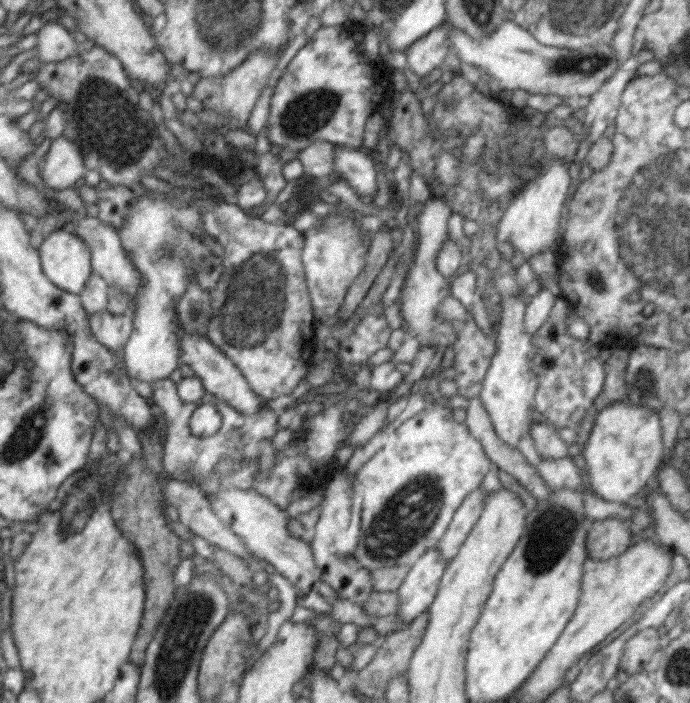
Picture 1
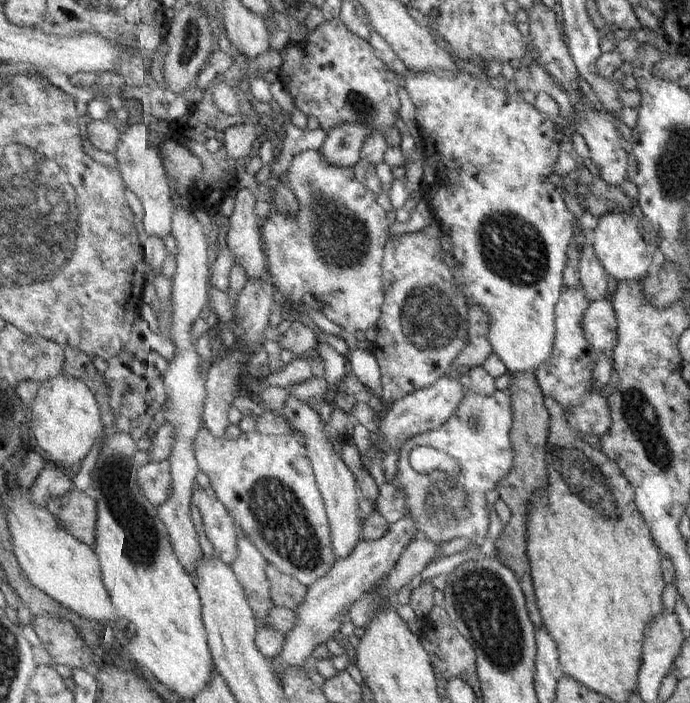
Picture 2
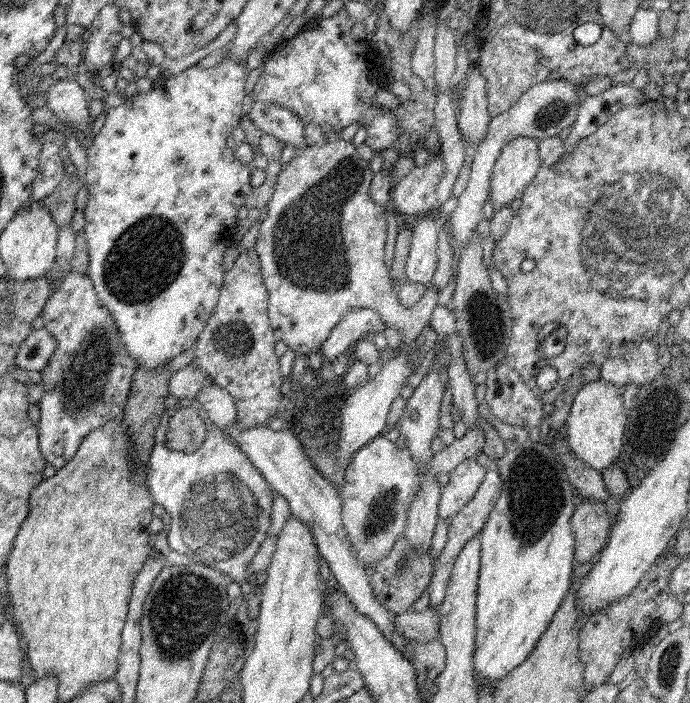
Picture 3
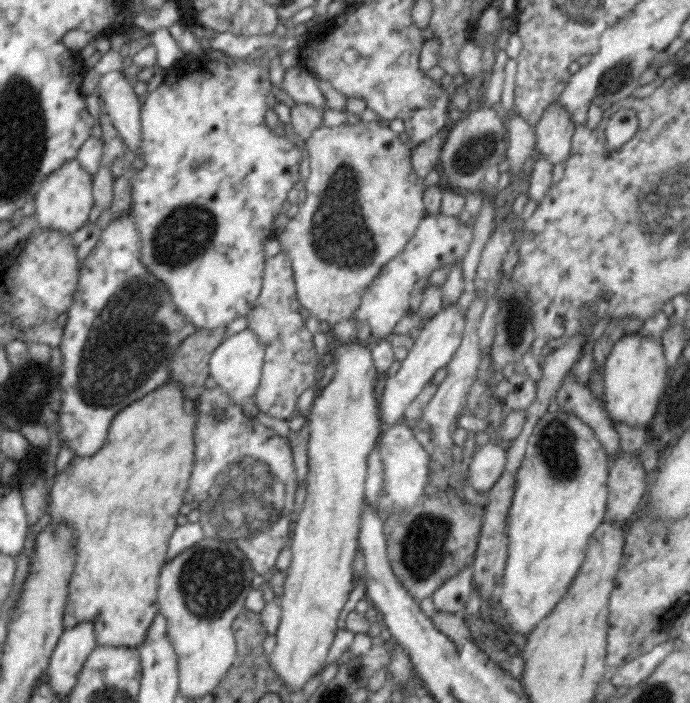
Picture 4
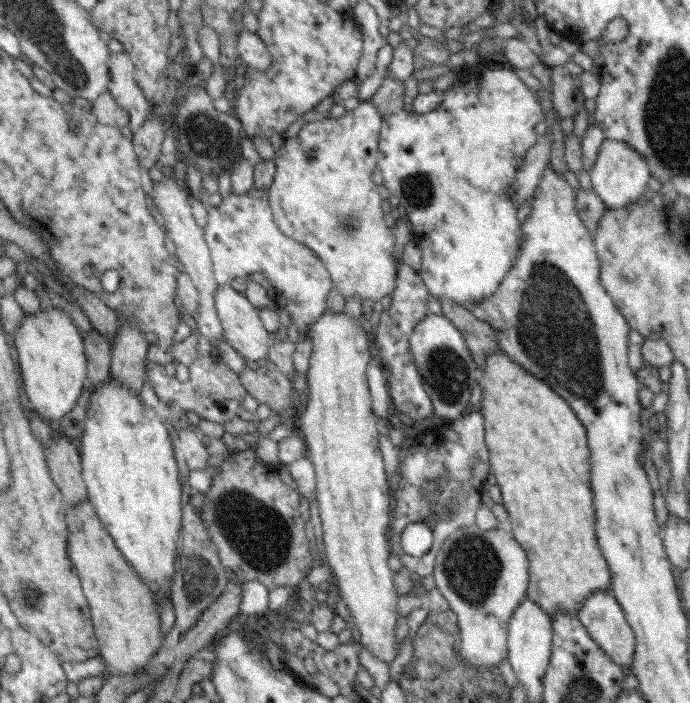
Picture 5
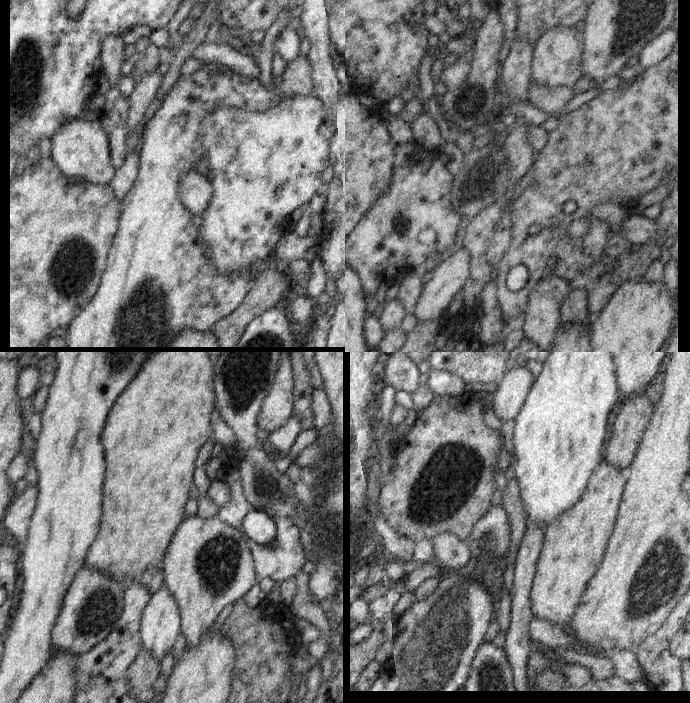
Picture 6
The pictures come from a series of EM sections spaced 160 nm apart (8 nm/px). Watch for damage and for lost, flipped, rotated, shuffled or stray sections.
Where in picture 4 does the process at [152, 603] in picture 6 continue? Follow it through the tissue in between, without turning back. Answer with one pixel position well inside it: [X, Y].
[160, 685]

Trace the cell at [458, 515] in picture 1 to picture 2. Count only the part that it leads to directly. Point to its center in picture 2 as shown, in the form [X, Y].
[217, 524]

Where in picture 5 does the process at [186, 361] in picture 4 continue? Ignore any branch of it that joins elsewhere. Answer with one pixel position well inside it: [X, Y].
[479, 338]

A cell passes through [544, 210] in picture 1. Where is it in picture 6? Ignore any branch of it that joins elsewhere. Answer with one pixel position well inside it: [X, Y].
[558, 57]

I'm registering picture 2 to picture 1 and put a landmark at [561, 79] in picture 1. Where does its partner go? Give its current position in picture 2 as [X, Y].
[124, 58]

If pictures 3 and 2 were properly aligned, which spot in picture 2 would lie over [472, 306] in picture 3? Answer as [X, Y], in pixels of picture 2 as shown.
[181, 300]

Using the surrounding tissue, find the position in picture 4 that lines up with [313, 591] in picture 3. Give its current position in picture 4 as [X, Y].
[335, 579]

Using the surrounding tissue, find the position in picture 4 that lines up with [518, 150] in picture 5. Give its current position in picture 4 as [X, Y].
[168, 152]

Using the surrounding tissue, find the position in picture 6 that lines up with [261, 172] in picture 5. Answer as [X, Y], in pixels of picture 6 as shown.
[414, 149]

